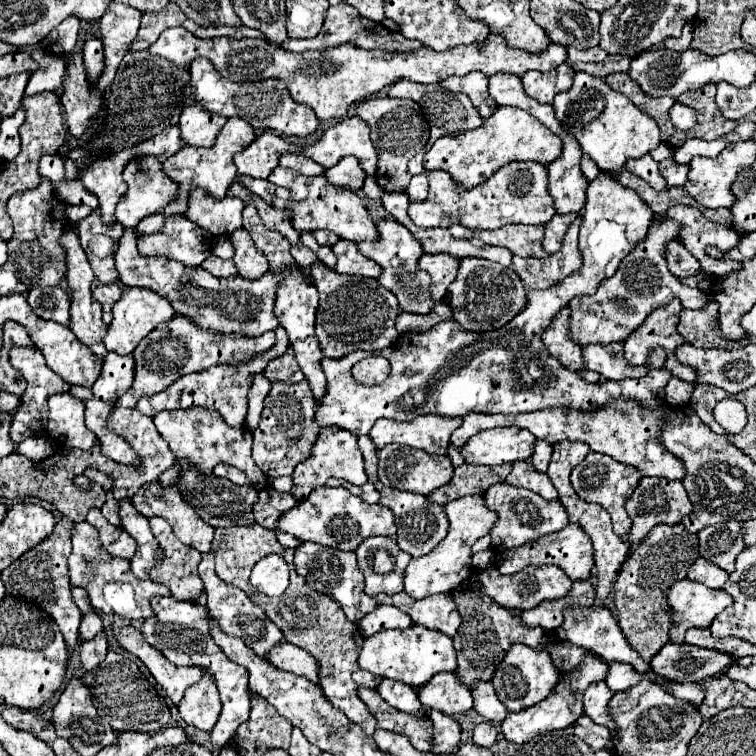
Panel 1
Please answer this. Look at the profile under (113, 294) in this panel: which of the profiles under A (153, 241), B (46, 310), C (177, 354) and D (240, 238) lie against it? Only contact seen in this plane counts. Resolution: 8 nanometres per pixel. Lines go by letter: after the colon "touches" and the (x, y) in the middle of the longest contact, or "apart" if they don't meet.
A: apart
B: apart
C: apart
D: apart

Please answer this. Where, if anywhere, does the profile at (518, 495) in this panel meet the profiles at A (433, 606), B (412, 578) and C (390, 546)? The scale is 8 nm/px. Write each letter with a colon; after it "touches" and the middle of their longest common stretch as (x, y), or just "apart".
A: apart
B: touches (493, 510)
C: apart

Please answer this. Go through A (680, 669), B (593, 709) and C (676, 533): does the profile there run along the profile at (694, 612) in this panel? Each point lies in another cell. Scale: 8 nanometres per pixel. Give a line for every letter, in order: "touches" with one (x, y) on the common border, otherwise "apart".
A: touches (676, 643)
B: apart
C: touches (669, 608)

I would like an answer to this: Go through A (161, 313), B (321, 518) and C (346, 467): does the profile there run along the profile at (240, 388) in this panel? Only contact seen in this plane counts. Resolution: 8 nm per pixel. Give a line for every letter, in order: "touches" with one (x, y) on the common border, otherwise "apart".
A: apart
B: apart
C: apart

